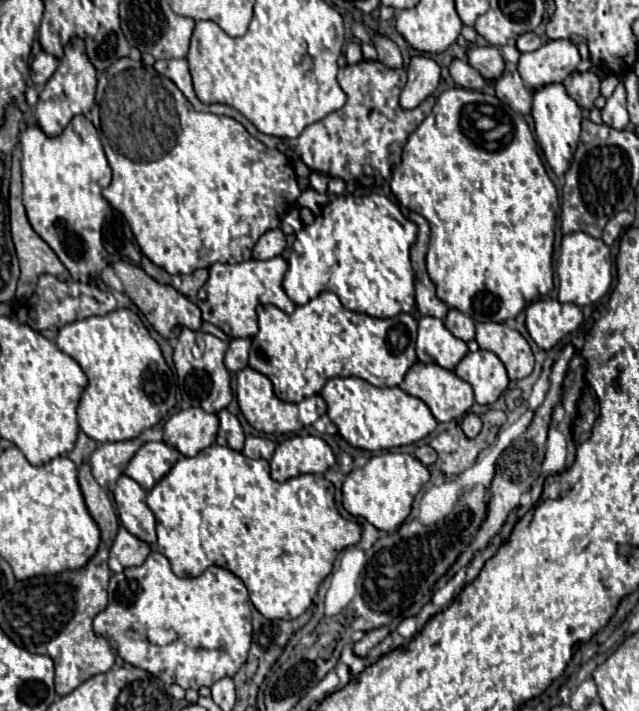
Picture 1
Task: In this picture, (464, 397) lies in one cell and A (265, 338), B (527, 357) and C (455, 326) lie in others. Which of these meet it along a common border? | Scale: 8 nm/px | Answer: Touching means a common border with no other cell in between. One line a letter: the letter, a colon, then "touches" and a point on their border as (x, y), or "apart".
A: touches (405, 373)
B: apart
C: apart

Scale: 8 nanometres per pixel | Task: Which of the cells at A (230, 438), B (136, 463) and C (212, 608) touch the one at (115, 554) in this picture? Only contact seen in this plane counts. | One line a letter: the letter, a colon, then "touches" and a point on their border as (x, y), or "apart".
A: apart
B: apart
C: touches (132, 565)

